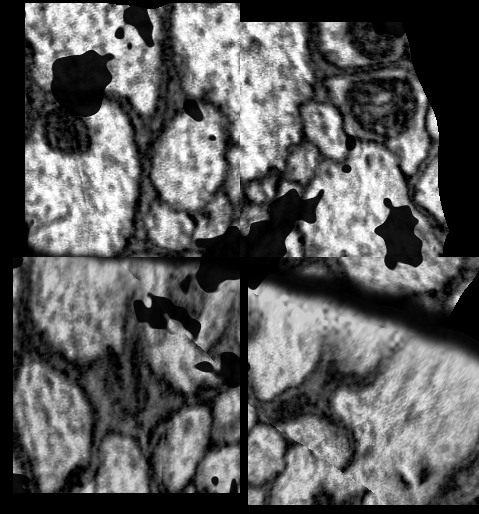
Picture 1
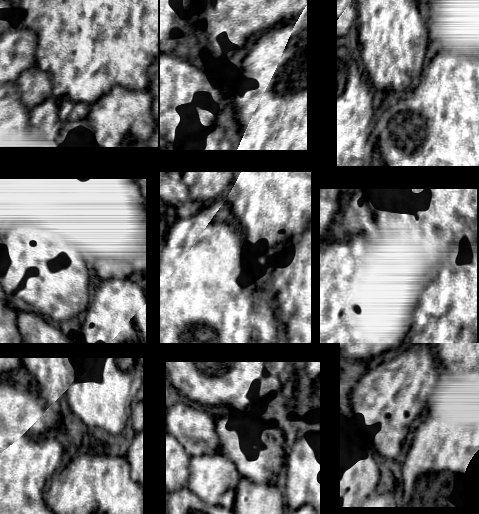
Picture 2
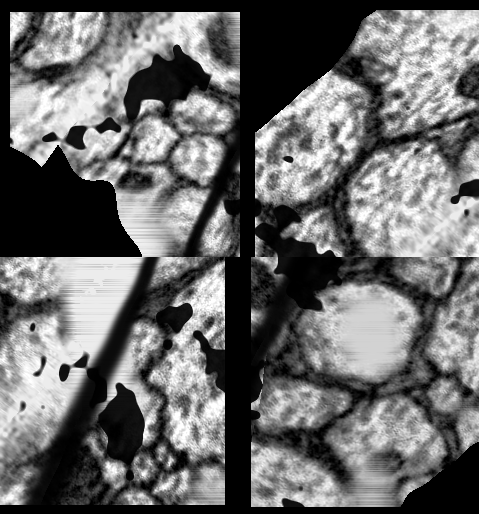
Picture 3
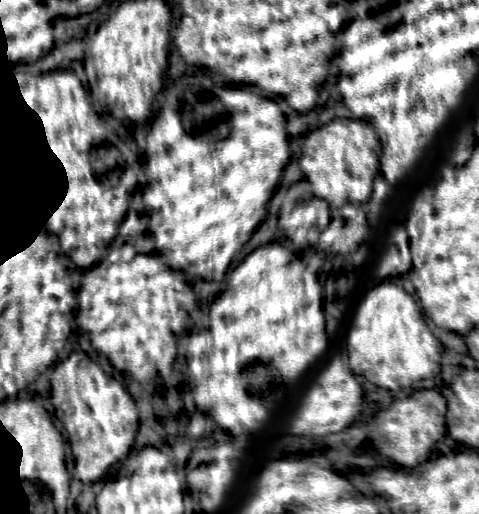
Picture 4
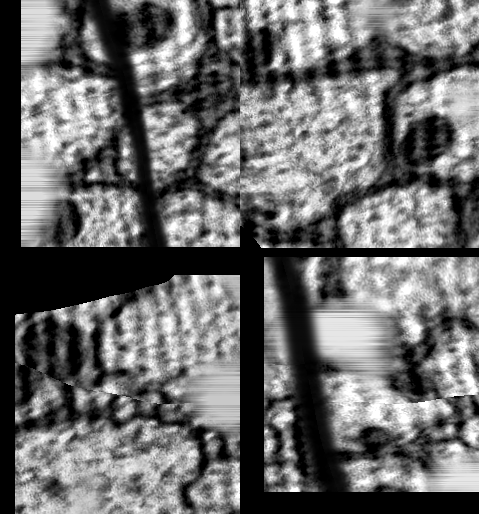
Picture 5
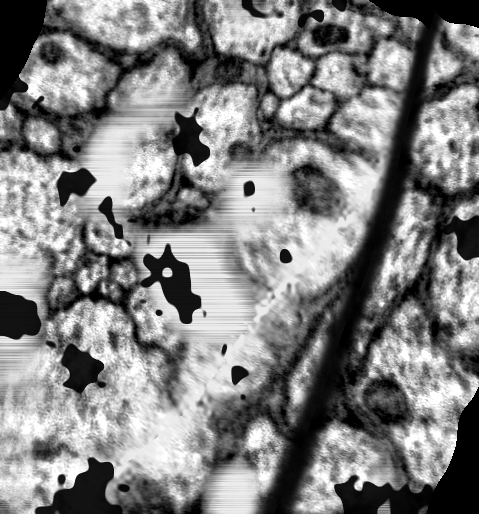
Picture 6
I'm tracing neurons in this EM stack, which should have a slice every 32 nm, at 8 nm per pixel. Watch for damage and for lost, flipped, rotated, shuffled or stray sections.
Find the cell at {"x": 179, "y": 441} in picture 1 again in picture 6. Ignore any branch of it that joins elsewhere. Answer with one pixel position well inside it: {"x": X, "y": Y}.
{"x": 376, "y": 122}

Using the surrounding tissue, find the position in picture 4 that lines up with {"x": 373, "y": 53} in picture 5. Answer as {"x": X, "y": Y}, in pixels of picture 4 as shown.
{"x": 333, "y": 102}

